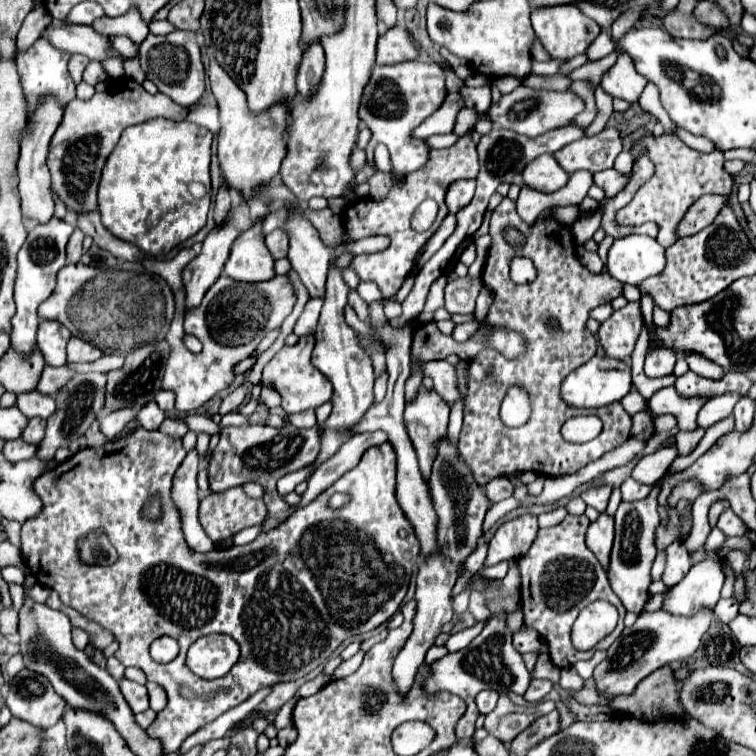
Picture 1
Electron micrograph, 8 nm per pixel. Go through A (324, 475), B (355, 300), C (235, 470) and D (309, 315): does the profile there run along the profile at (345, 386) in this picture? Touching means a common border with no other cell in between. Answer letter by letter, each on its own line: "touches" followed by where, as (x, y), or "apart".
A: touches (335, 451)
B: touches (347, 296)
C: touches (320, 443)
D: touches (319, 316)

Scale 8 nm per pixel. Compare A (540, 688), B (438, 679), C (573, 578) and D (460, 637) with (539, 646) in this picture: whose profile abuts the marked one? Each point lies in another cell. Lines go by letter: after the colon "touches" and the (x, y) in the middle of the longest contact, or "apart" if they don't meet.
A: apart
B: touches (514, 645)
C: touches (541, 636)
D: apart

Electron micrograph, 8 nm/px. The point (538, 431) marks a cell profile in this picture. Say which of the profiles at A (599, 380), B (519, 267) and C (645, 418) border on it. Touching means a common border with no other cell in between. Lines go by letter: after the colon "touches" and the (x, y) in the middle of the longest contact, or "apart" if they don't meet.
A: touches (564, 379)
B: touches (533, 266)
C: touches (631, 426)

